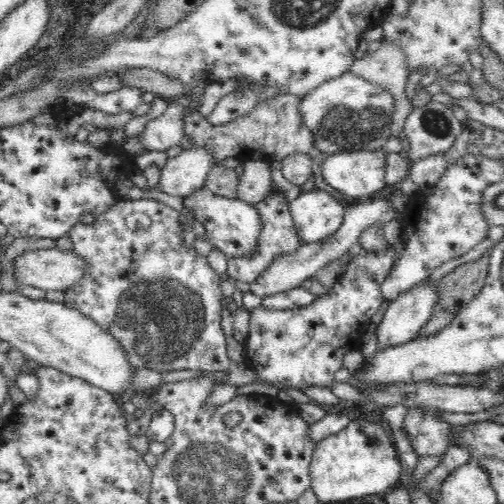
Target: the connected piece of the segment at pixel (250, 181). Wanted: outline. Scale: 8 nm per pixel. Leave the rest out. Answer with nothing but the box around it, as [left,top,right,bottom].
[236,160,275,205]

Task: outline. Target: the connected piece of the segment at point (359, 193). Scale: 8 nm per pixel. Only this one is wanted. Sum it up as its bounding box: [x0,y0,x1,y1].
[320,149,386,199]

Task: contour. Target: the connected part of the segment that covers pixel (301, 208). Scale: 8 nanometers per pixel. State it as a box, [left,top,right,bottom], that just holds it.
[289,189,344,244]

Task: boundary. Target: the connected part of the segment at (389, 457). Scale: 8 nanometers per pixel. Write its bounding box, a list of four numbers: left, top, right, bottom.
[309,418,400,502]

